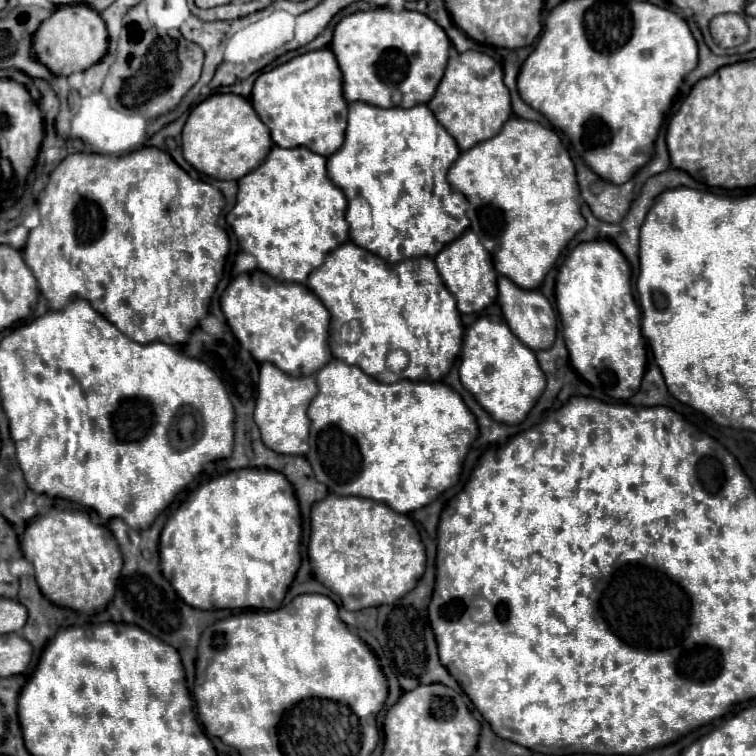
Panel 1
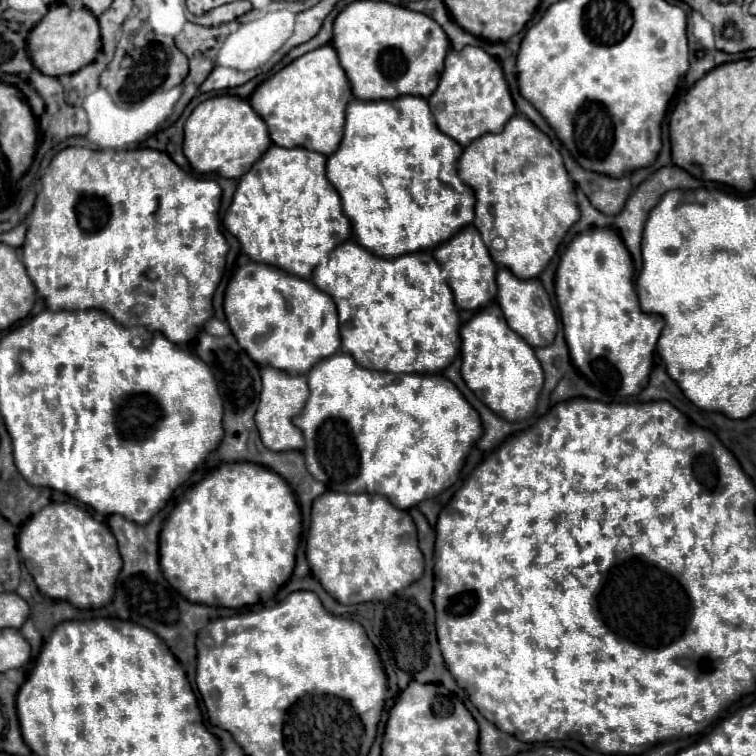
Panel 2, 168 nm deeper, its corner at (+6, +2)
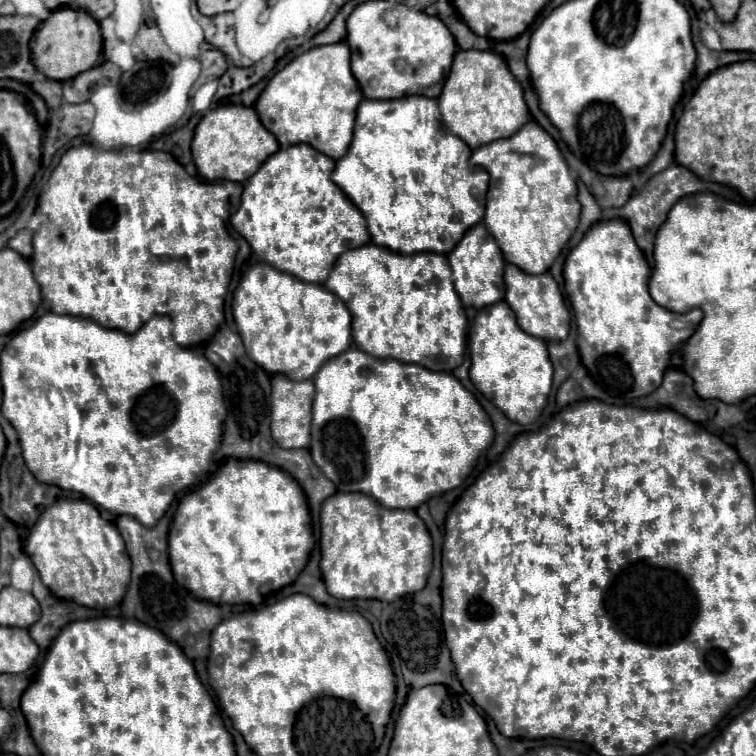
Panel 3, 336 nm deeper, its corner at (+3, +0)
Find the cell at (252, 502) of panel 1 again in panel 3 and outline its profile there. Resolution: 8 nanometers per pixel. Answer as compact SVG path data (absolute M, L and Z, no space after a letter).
M229 458L205 486L185 494L179 502L169 530L169 562L175 582L211 604L261 604L267 594L291 584L305 568L315 544L309 524L307 498L287 472L259 460Z

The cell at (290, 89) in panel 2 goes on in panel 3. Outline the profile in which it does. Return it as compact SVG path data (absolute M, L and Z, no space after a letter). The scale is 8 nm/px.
M337 42L317 46L279 70L257 98L255 110L281 148L303 142L337 160L351 144L355 108L361 98L361 88L349 68L349 46L345 42Z

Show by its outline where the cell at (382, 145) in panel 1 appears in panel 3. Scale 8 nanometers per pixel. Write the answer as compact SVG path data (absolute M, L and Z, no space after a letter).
M405 96L401 100L361 100L355 116L353 142L347 154L335 162L331 180L365 216L373 244L403 254L449 254L461 236L471 226L479 224L485 214L489 174L481 168L469 168L469 156L471 148L457 136L447 136L443 130L437 100L425 96Z

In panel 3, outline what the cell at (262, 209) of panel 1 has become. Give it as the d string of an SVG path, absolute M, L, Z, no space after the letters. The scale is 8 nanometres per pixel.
M307 144L281 148L279 152L269 156L263 162L263 166L245 182L241 206L231 216L233 228L251 244L253 252L261 260L303 282L323 284L339 254L351 248L357 248L361 244L367 244L369 240L363 214L351 204L351 200L343 194L343 190L331 180L333 168L335 168L333 158L317 152Z

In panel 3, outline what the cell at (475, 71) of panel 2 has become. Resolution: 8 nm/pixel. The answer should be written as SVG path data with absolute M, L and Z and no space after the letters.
M459 50L437 102L447 130L459 136L469 148L507 138L531 120L521 86L509 72L505 60L495 52Z

